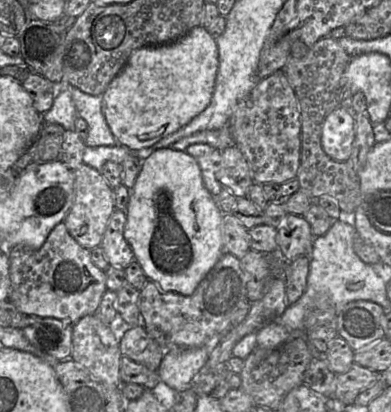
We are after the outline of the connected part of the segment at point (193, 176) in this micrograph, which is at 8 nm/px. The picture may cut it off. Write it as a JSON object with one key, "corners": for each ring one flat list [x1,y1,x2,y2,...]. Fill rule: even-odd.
{"corners":[[160,148,142,161,141,171,130,191,124,238,149,281,155,282,165,292,183,296,194,293,201,280,226,252,222,240,221,212,215,197,204,185,197,161,186,151]]}

